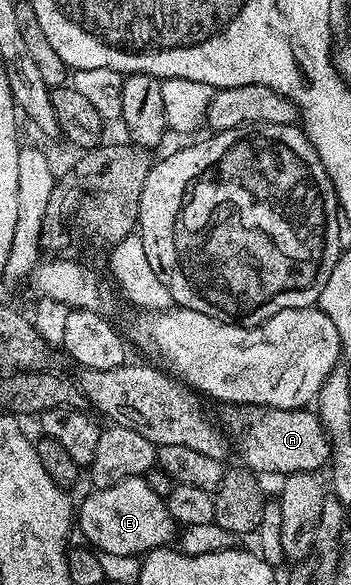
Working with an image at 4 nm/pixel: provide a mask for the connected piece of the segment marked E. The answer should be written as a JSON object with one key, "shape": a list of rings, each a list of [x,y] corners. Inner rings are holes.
{"shape":[[[144,477],[124,478],[102,490],[94,489],[82,500],[75,514],[81,534],[90,547],[111,556],[144,556],[160,546],[169,546],[178,537],[179,526],[174,522],[166,499],[148,486]]]}

